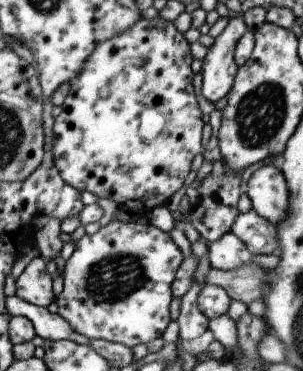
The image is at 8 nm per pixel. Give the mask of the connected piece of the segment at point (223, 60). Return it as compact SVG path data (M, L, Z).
M241 16L229 18L225 28L207 48L202 58L201 93L212 103L231 89L238 65L233 59L237 40L247 32Z

